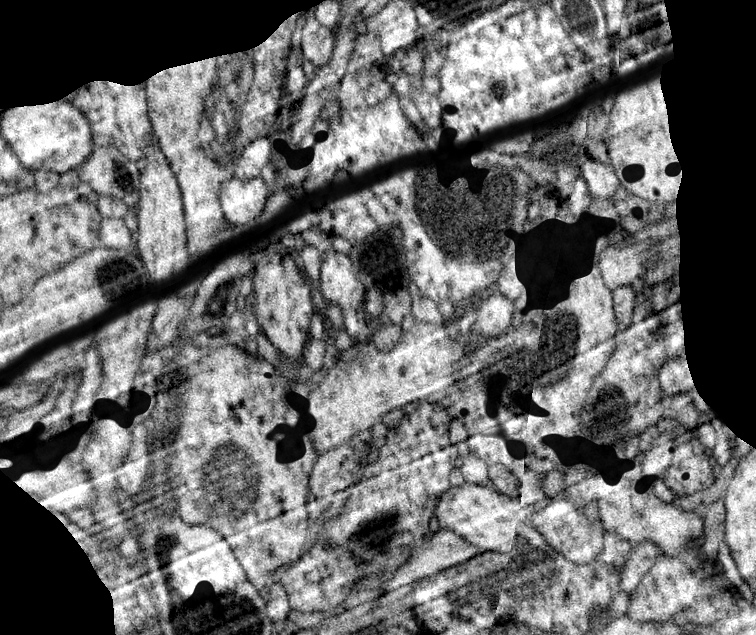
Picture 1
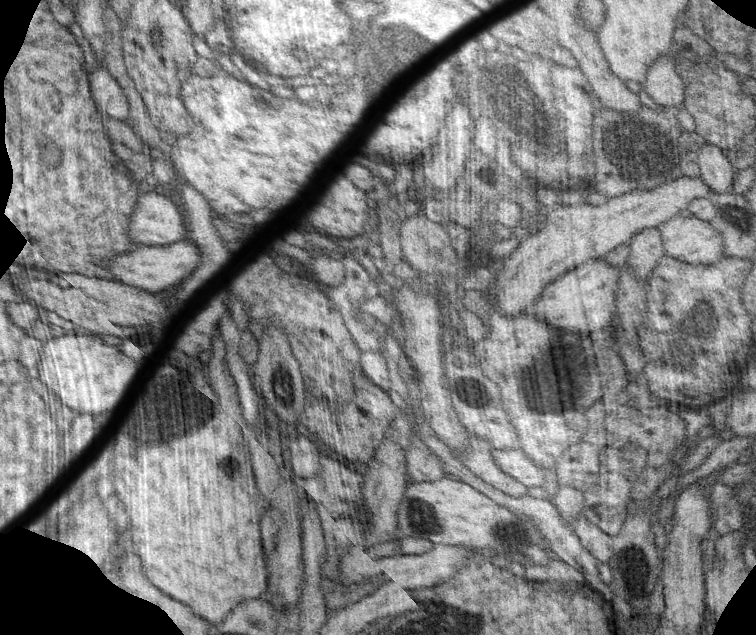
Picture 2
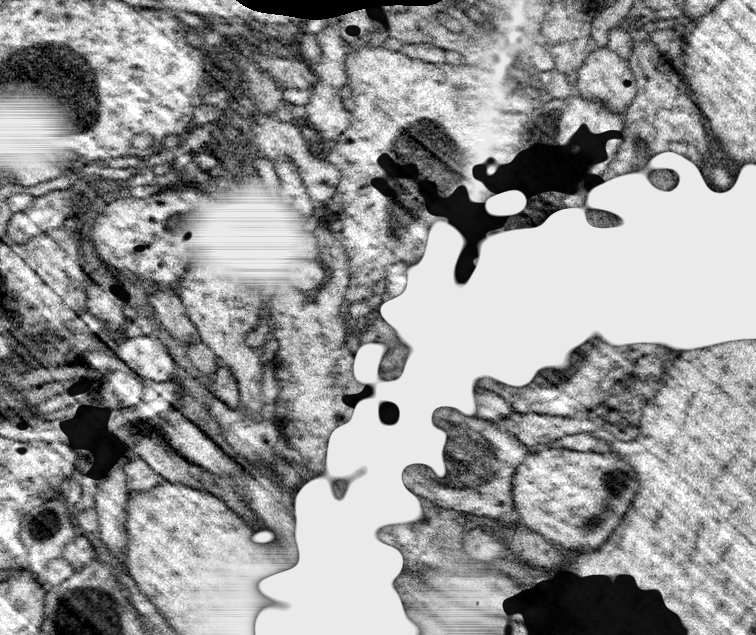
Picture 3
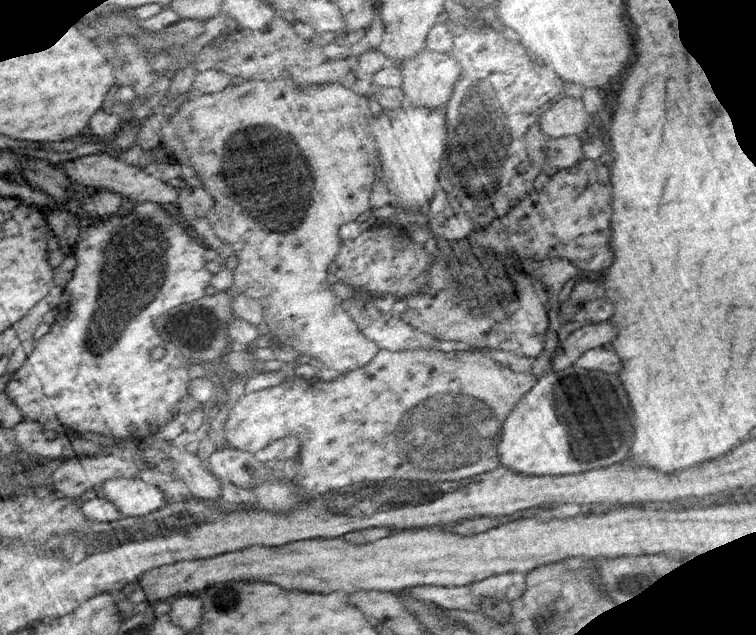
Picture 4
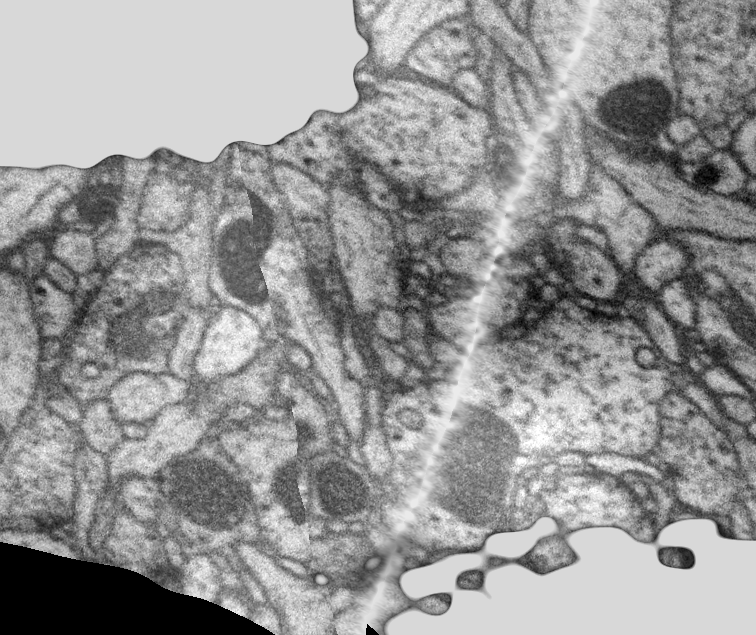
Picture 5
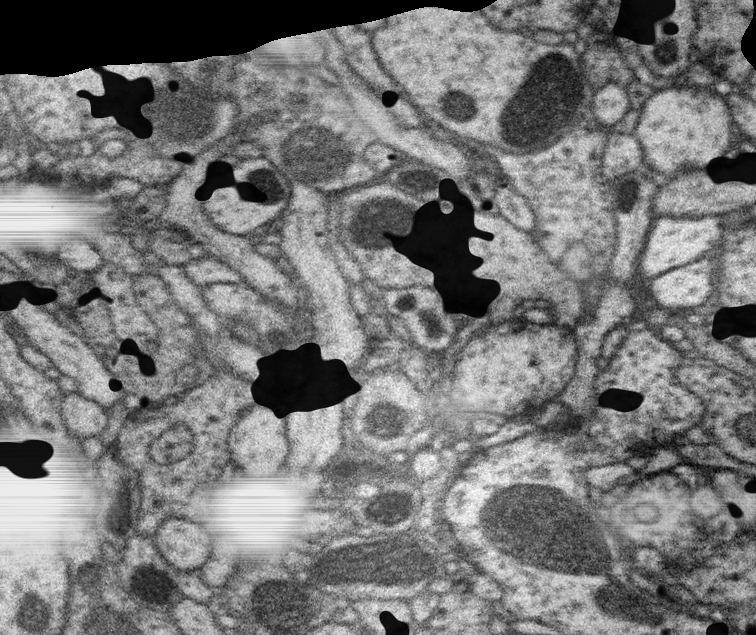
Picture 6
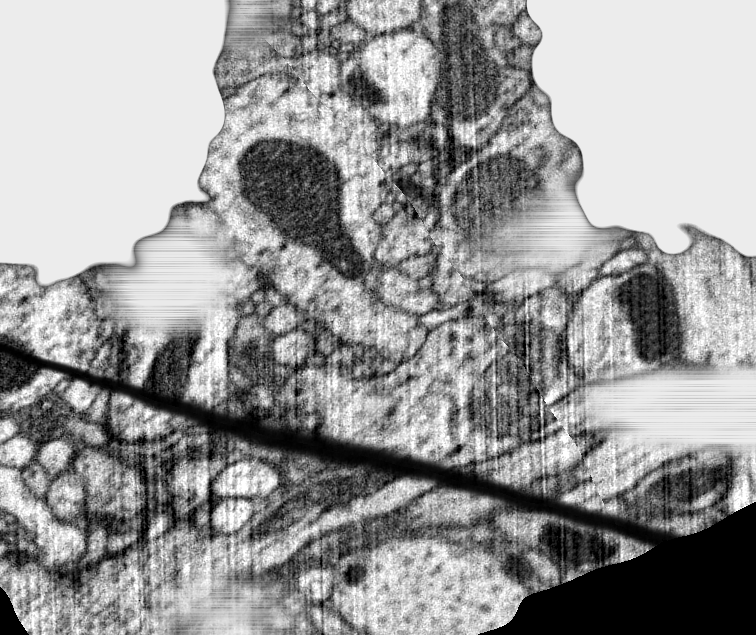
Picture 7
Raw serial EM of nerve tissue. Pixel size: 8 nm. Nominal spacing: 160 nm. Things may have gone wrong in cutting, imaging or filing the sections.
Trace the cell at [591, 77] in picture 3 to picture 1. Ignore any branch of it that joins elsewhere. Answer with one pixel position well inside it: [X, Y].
[568, 532]

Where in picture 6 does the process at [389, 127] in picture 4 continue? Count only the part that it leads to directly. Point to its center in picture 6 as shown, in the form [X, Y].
[257, 444]

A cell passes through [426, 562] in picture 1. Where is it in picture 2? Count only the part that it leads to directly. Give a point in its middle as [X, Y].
[648, 247]

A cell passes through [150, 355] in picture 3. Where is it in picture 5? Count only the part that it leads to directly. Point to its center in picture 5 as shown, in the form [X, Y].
[665, 259]

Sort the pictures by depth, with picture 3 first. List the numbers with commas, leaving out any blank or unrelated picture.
3, 7, 4, 1, 5, 2, 6

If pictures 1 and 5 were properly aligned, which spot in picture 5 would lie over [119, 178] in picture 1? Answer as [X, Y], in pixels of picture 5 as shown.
[716, 171]

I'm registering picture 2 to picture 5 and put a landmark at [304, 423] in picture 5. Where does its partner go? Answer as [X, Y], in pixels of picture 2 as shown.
[527, 154]

